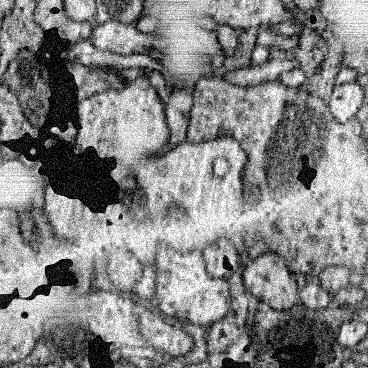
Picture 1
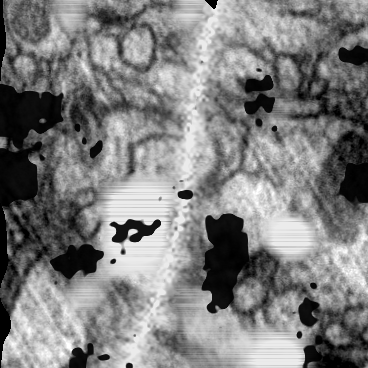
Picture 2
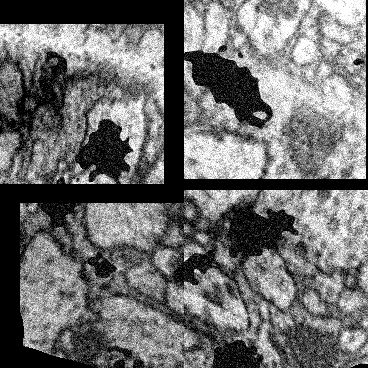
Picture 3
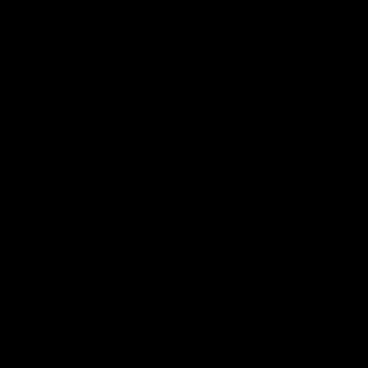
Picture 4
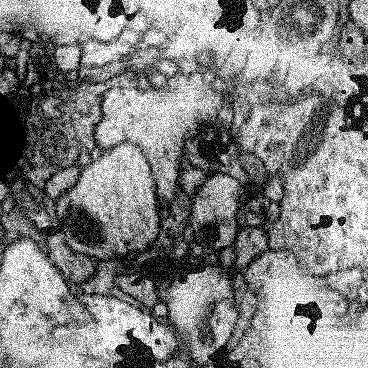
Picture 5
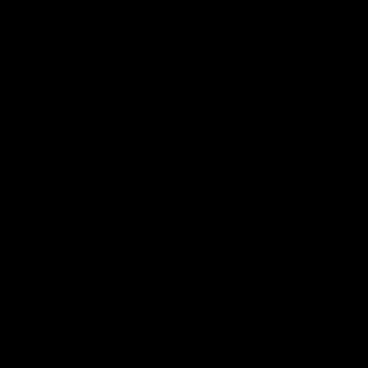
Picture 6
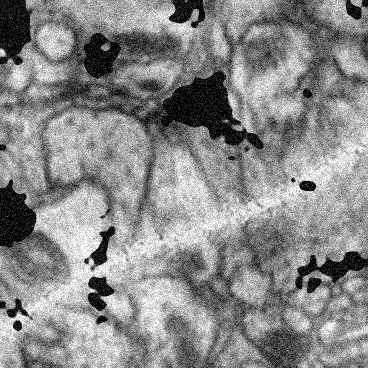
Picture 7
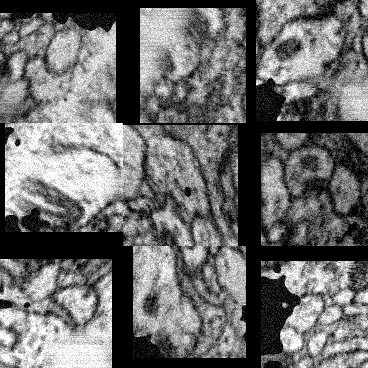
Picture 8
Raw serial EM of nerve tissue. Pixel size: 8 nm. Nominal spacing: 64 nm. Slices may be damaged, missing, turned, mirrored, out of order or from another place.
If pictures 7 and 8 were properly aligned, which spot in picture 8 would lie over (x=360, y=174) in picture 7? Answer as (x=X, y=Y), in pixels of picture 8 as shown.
(x=362, y=191)

